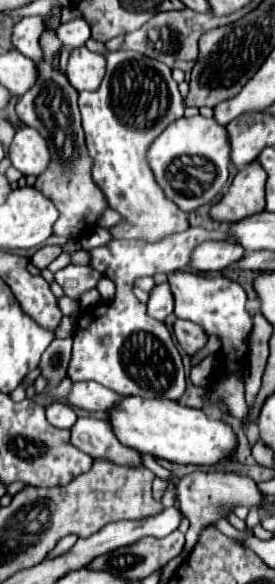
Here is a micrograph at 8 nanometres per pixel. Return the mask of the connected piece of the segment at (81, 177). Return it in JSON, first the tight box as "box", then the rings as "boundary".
{"box":[17,16,109,240],"boundary":[[[49,16],[45,18],[45,30],[39,38],[43,58],[37,62],[37,82],[31,90],[27,90],[21,100],[17,102],[17,116],[23,124],[41,132],[51,152],[51,162],[45,172],[37,176],[35,188],[45,194],[55,208],[59,210],[59,220],[55,222],[53,234],[63,236],[67,240],[79,240],[91,228],[97,226],[97,220],[109,208],[107,198],[103,196],[101,188],[93,182],[91,176],[91,158],[85,146],[85,134],[81,128],[79,104],[77,104],[77,90],[69,84],[61,68],[55,64],[55,54],[61,50],[57,30],[47,26]]]}

